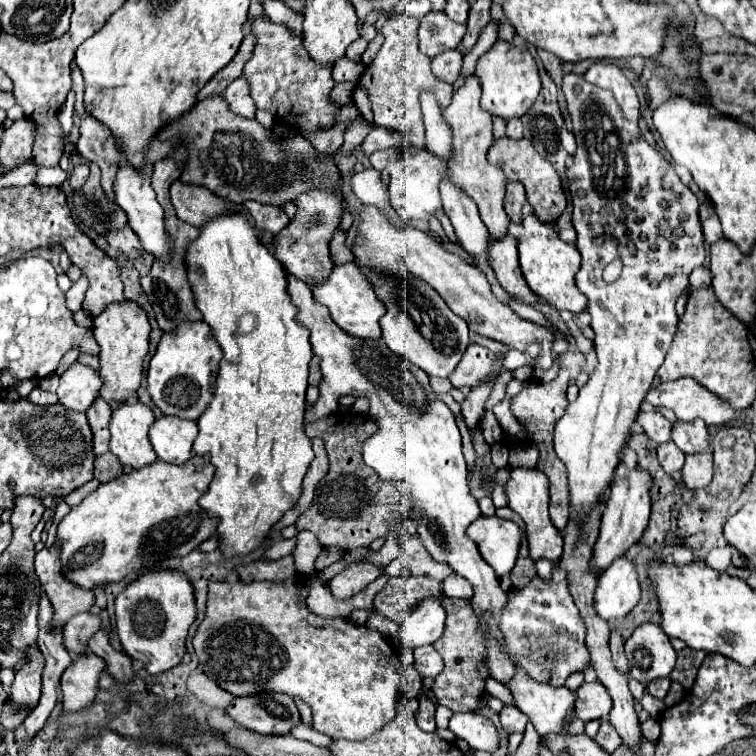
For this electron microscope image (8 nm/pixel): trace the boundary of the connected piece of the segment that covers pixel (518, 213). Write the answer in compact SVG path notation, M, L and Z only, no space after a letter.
M508 183L506 185L506 199L504 199L504 207L506 213L510 217L512 223L522 223L524 215L522 215L522 205L526 203L526 193L524 187L518 183Z

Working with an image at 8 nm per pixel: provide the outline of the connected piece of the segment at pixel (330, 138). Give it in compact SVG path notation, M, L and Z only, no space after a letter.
M338 123L336 129L328 129L328 131L316 131L316 133L306 133L306 139L310 141L310 145L322 153L336 153L342 147L342 137L344 137L344 129L348 123Z

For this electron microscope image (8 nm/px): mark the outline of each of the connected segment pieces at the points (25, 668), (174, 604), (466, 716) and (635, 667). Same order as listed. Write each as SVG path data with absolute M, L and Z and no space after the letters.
M30 645L26 653L24 665L16 671L12 689L10 689L10 699L14 703L14 709L28 707L34 709L36 701L40 699L40 689L42 689L42 671L44 671L44 657L38 649L38 645Z
M154 571L146 573L140 579L132 581L118 597L116 597L116 633L124 647L124 651L132 657L144 663L144 669L150 675L164 673L172 667L176 667L184 653L186 653L186 635L190 625L196 619L196 603L194 603L194 589L188 581L188 577L180 571Z
M474 711L454 713L454 717L450 719L450 729L456 737L462 737L472 749L478 751L494 753L500 745L500 733L494 723Z
M642 623L626 639L624 651L630 663L630 677L646 683L672 673L676 651L660 625Z

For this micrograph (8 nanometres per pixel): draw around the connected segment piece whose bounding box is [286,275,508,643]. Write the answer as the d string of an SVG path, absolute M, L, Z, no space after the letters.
M294 275L286 277L292 303L298 307L296 319L310 331L312 351L322 359L320 399L306 409L304 425L335 413L342 396L366 397L370 401L370 417L378 425L378 431L362 447L364 463L376 469L376 473L386 481L410 481L414 499L410 517L418 517L418 535L424 541L424 547L432 553L432 557L436 557L436 561L448 561L448 565L472 585L474 595L470 605L476 617L490 613L490 637L502 643L504 635L498 629L498 623L508 595L500 587L492 567L486 565L476 551L476 543L466 537L468 525L482 513L476 499L468 493L462 437L452 411L446 403L436 399L428 383L428 375L420 367L392 353L382 339L372 341L350 337L332 321L328 309L314 301L312 289L304 281Z

